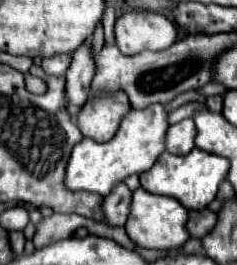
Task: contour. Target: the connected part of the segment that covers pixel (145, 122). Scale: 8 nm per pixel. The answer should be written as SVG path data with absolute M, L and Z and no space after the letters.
M152 105L144 111L132 109L130 117L122 121L122 129L116 133L114 141L96 143L94 139L82 139L80 143L74 145L68 165L66 165L64 187L68 191L98 193L102 197L110 195L118 183L124 183L134 173L136 175L144 173L156 163L160 153L164 153L162 141L164 141L166 129L168 129L166 111L162 105Z

